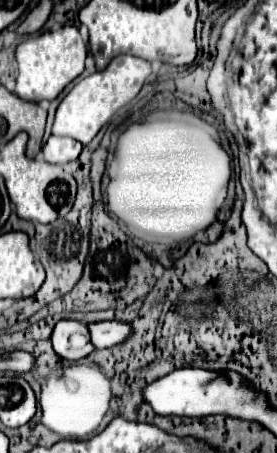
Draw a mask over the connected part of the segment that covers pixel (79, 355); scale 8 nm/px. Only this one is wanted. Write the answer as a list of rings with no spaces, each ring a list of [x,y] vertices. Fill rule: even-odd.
[[[60,320],[52,332],[52,346],[64,360],[82,360],[94,352],[86,324],[74,320]]]

